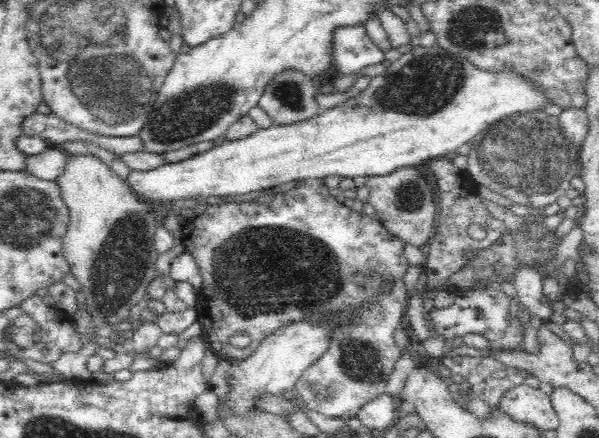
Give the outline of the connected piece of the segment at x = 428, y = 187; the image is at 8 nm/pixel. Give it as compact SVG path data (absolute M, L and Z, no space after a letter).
M424 163L418 166L398 168L388 175L367 176L363 185L369 189L370 205L375 209L375 217L390 233L404 243L419 248L427 248L436 227L436 197L434 184L426 175Z

